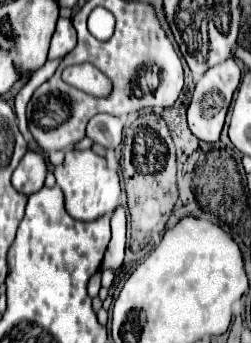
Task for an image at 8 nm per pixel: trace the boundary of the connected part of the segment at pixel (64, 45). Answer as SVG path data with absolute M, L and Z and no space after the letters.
M58 18L58 26L52 36L48 60L64 58L68 52L74 50L74 46L76 46L76 30L74 30L72 22L68 18Z

